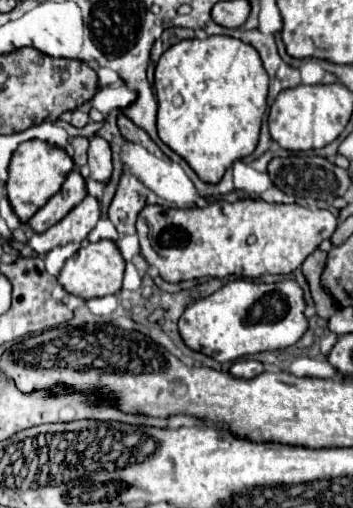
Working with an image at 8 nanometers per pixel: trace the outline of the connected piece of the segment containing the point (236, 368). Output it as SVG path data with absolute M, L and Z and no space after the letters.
M241 359L241 361L235 361L231 365L229 373L237 379L253 379L259 373L263 373L263 363L255 361L255 359Z

